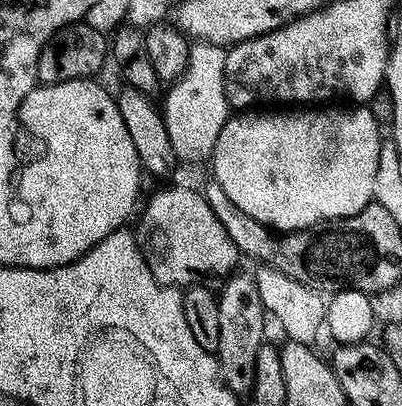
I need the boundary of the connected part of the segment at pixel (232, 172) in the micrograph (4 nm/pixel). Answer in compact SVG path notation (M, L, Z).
M321 105L316 109L265 109L262 110L265 111L262 115L253 115L257 113L234 114L223 125L223 133L219 133L219 141L215 141L215 149L211 156L212 178L242 213L249 215L257 223L264 223L266 227L277 233L304 231L316 228L318 225L328 224L330 221L345 219L349 215L358 215L362 209L374 202L373 190L375 189L375 177L379 169L379 153L383 142L381 127L377 124L376 117L368 111L369 109L365 105Z

